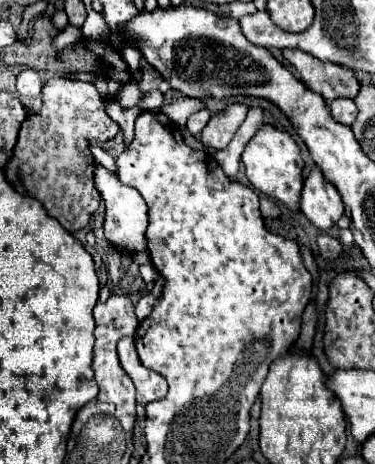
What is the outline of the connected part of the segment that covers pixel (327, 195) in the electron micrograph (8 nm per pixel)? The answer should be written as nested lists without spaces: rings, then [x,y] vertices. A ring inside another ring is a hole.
[[[313,166],[303,192],[301,192],[301,212],[319,228],[329,230],[343,216],[343,200],[339,190],[331,182],[325,182],[323,172]]]

